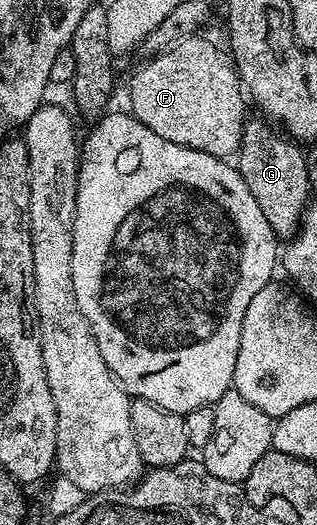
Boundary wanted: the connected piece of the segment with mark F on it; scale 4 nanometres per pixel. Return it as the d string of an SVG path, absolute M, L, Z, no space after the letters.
M201 39L184 40L182 44L175 46L175 50L161 52L146 59L145 65L129 80L128 107L133 116L139 118L143 126L147 126L147 130L155 130L155 134L159 134L159 138L167 138L167 142L175 142L203 154L233 158L241 147L241 135L247 123L247 96L228 51L221 49L220 52L215 45Z

